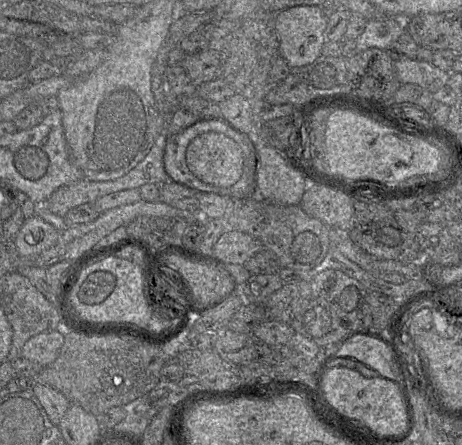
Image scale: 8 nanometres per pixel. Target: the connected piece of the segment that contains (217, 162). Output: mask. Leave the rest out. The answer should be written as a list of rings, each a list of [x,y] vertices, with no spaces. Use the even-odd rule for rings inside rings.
[[[206,132],[189,143],[186,163],[191,173],[202,182],[227,188],[242,176],[243,152],[232,138],[217,132]]]

